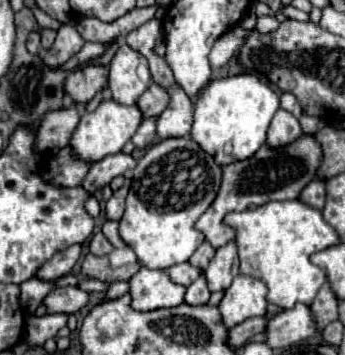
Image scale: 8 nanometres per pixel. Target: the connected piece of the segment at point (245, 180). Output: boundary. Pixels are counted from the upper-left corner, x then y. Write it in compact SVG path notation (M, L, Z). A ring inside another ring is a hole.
M302 133L294 143L284 147L262 145L250 159L234 161L224 167L222 187L214 203L204 211L204 215L196 221L196 229L206 235L206 241L214 249L226 245L236 237L236 231L230 225L224 225L224 217L230 211L244 211L252 205L264 205L272 199L298 199L300 191L310 183L310 179L318 177L318 167L322 161L322 149L316 137L310 133Z

